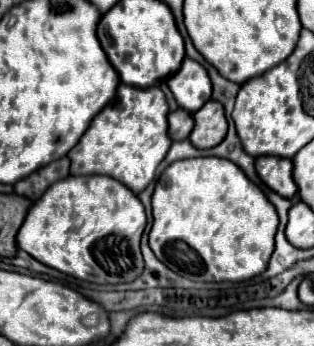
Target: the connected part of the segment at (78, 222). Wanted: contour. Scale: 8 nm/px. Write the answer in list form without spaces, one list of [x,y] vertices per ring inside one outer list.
[[[78,175],[54,183],[28,211],[18,231],[18,247],[40,263],[90,283],[130,283],[142,269],[140,239],[146,211],[140,199],[106,175]]]

